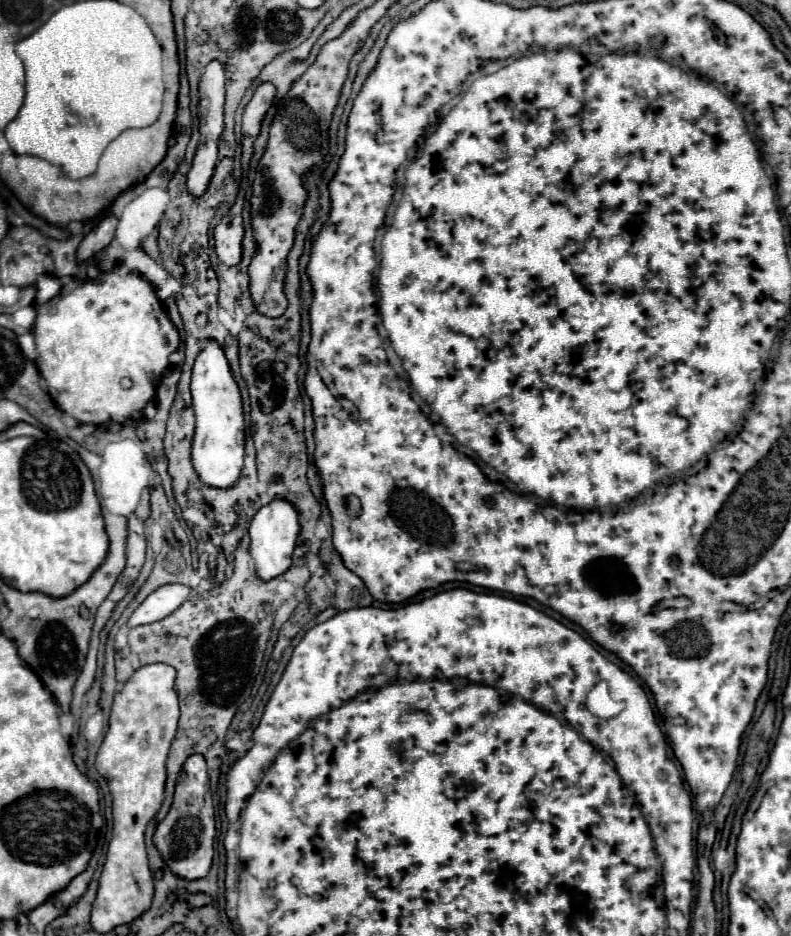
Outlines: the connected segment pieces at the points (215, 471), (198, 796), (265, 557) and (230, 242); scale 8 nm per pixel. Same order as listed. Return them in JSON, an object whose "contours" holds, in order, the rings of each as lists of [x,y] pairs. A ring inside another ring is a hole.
{"contours":[[[[209,342],[207,348],[195,360],[191,378],[191,398],[195,412],[195,436],[191,446],[191,462],[199,480],[209,488],[233,488],[243,468],[245,446],[245,422],[241,408],[241,392],[233,380],[231,368],[217,342]]],[[[193,754],[185,760],[181,768],[181,780],[177,780],[173,804],[167,816],[157,824],[153,842],[155,848],[161,852],[161,858],[171,868],[175,876],[185,880],[199,880],[205,878],[211,860],[213,860],[213,840],[215,840],[215,818],[213,818],[213,798],[209,788],[207,764],[201,754]]],[[[273,500],[271,504],[263,506],[251,520],[249,524],[249,554],[255,562],[255,576],[263,582],[273,580],[281,574],[285,574],[291,566],[291,554],[295,548],[295,540],[299,536],[299,514],[297,510],[285,502],[285,500]]],[[[237,196],[231,210],[221,218],[221,222],[213,230],[215,238],[215,254],[225,266],[235,266],[241,260],[241,210],[243,210],[243,196]]]]}

